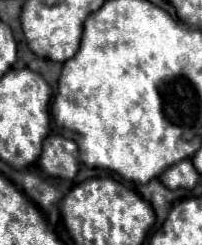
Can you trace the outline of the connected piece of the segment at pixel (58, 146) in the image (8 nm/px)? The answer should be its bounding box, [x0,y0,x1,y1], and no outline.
[39,135,79,179]

